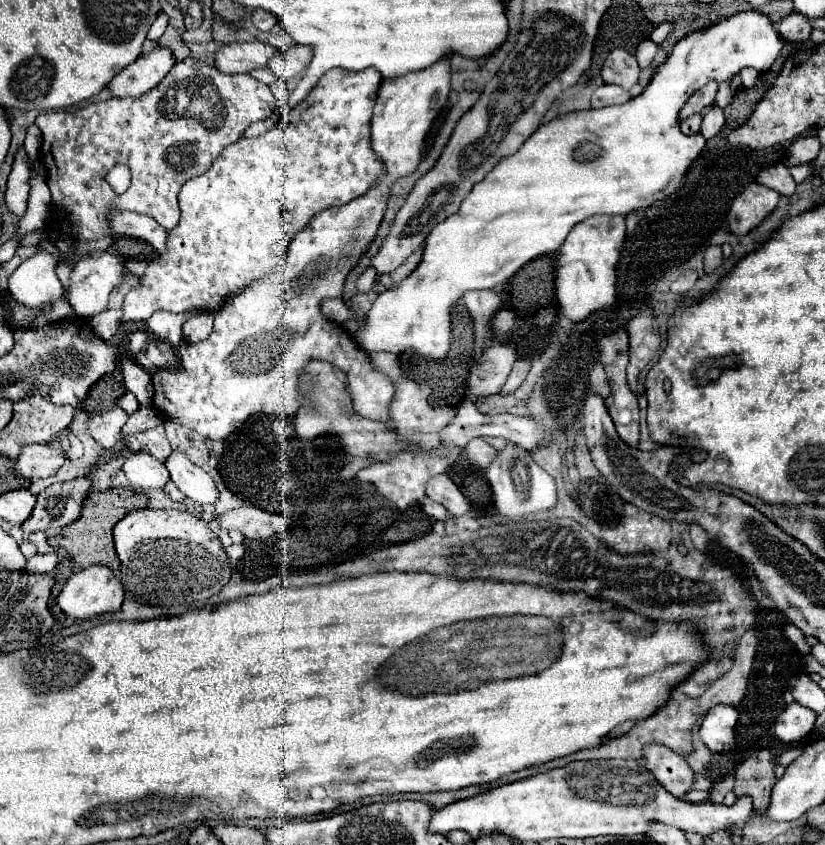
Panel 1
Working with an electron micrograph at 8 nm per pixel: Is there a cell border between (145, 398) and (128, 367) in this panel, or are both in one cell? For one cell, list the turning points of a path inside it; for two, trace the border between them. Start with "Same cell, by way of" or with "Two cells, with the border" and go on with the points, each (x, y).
Same cell, by way of (132, 382)

